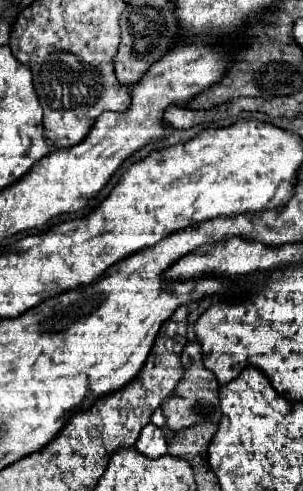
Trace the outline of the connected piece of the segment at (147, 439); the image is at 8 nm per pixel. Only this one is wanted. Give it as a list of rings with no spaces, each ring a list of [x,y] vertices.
[[[148,423],[142,431],[140,431],[140,437],[134,445],[142,455],[150,457],[150,459],[156,459],[156,457],[162,457],[166,455],[166,435],[160,427]]]

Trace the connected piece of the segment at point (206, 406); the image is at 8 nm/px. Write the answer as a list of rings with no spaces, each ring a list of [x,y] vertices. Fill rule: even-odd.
[[[188,343],[182,351],[182,367],[184,367],[184,377],[176,385],[174,393],[162,403],[162,413],[166,417],[166,427],[172,431],[180,431],[186,427],[192,427],[196,423],[218,423],[220,421],[220,403],[218,403],[218,389],[220,383],[214,377],[212,371],[208,371],[202,363],[202,349],[200,343]]]

